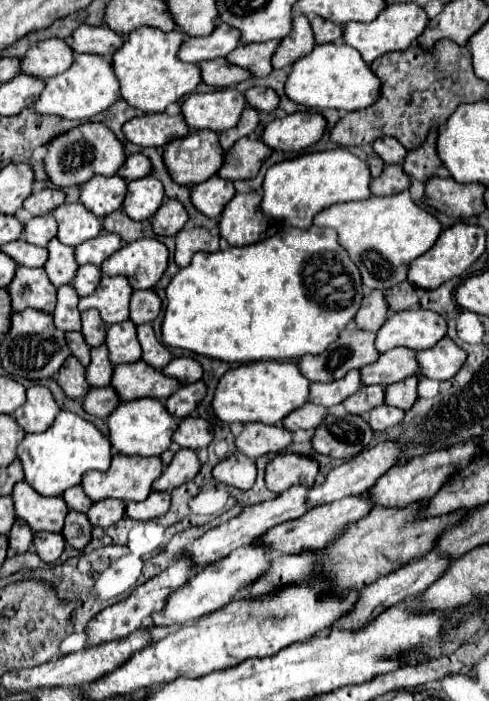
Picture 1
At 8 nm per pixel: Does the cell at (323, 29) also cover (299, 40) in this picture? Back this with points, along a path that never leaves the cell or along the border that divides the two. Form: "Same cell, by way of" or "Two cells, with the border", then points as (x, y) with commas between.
Two cells, with the border (309, 16), (309, 20), (312, 24), (312, 29), (317, 44)

